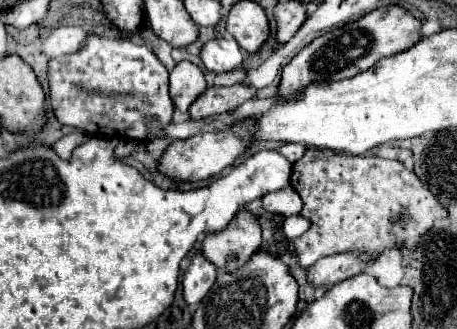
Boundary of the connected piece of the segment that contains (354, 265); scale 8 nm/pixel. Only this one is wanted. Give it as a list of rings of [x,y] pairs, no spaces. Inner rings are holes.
[[[327,256],[307,270],[307,280],[311,286],[331,288],[337,282],[357,276],[363,268],[365,260],[361,260],[361,256]]]

